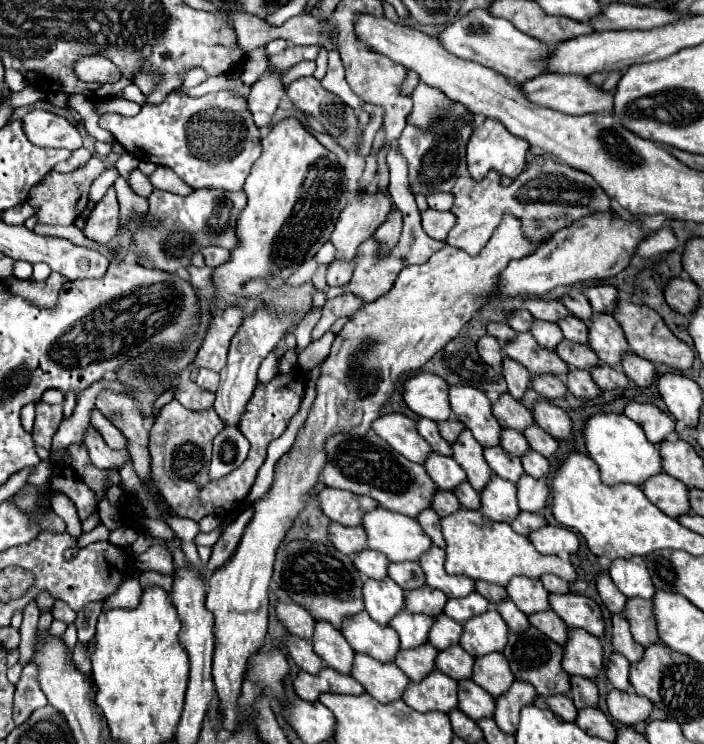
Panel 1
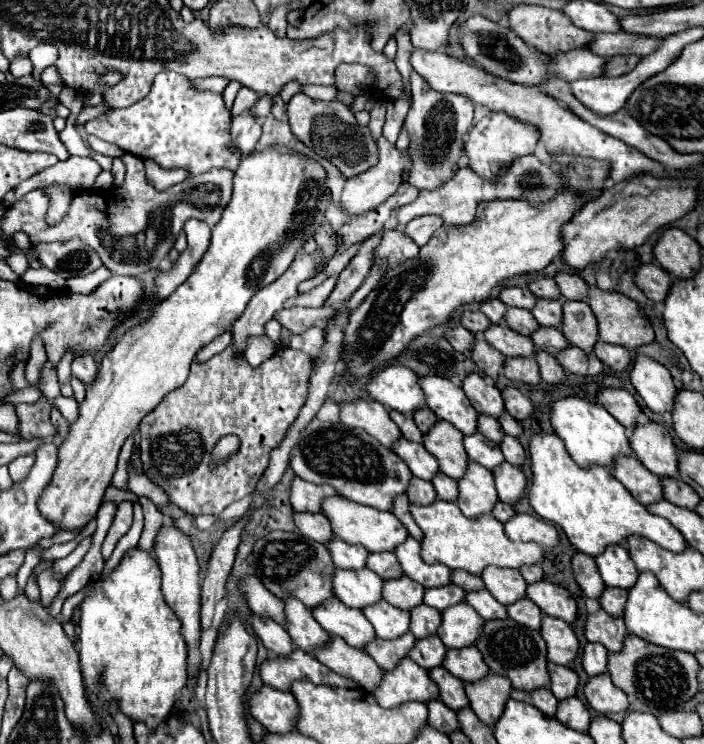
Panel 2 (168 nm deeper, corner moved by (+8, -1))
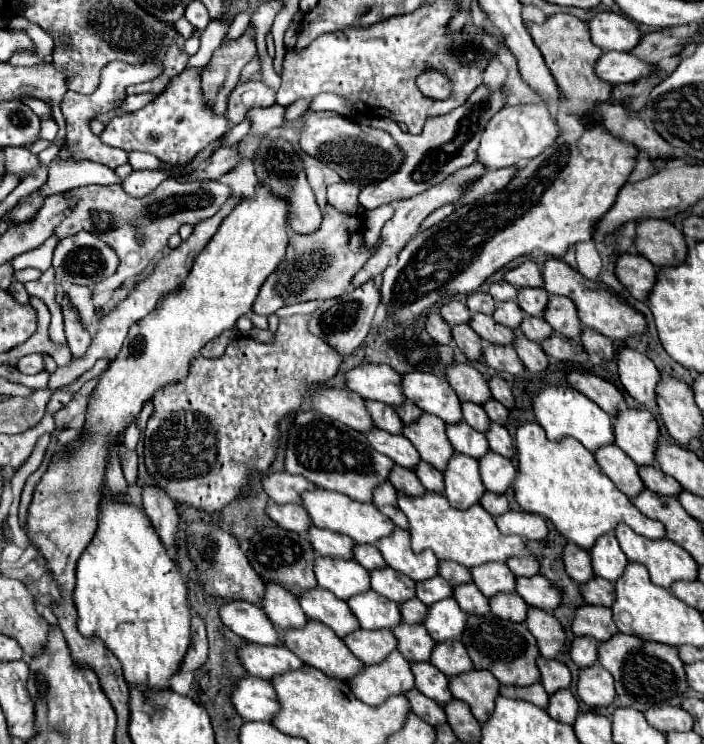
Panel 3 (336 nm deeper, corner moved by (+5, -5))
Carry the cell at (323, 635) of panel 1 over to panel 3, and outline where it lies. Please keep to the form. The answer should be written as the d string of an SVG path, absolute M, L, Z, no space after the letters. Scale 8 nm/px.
M265 583L261 607L265 615L273 621L273 625L279 629L303 627L307 623L307 617L299 607L297 597L277 583Z

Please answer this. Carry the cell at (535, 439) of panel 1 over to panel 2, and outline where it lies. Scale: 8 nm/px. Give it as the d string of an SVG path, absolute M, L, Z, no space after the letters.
M504 413L504 417L500 417L498 421L500 421L500 425L502 425L502 429L504 429L504 433L506 433L506 435L520 437L520 435L524 433L522 423L518 423L518 421L516 421L512 415L508 415L508 413Z

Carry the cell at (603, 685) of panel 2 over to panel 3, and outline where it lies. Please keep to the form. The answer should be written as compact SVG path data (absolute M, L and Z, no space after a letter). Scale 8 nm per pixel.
M599 663L579 671L577 695L589 707L611 705L615 699L615 685L611 673L607 673Z

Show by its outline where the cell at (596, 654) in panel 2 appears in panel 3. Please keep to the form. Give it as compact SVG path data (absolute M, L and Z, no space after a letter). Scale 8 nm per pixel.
M575 637L571 641L569 655L577 667L597 663L597 641L593 637Z

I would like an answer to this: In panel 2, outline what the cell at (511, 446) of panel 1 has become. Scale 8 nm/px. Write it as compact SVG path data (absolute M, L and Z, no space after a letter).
M478 417L478 431L490 439L492 443L500 445L502 439L504 439L504 431L502 431L502 425L498 423L498 419L492 419L492 417Z

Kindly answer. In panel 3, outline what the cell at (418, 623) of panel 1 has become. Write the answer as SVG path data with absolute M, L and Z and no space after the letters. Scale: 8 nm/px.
M375 591L349 597L347 605L363 629L391 629L401 623L397 603Z

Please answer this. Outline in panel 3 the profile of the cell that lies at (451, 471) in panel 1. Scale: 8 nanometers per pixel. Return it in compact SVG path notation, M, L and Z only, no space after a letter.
M377 427L363 431L363 435L367 437L367 441L373 445L375 451L391 457L395 463L399 463L401 467L413 469L415 461L419 461L419 453L415 451L415 447L411 445L411 441L407 441L403 435L393 435L387 431L381 431Z

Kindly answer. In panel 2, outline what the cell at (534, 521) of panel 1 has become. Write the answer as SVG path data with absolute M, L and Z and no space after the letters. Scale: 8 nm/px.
M498 503L498 505L496 505L496 509L492 511L492 515L494 515L498 521L506 523L506 521L508 521L508 519L512 519L516 513L514 513L514 507L512 507L512 505L504 505L504 503Z

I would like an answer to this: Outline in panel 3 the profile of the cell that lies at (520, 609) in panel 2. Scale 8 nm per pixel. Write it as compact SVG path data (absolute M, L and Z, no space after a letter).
M497 593L489 597L489 605L491 605L493 615L503 617L507 621L515 621L515 623L525 621L527 607L529 607L523 599L519 599L517 593Z

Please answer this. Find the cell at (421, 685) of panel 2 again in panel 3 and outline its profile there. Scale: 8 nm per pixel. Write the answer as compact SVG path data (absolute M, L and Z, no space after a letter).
M399 651L389 653L381 663L363 665L349 681L353 695L367 705L381 705L387 697L405 693L415 687L409 663Z

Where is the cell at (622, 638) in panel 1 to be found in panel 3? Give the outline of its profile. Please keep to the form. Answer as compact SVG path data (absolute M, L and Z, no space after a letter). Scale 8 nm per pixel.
M581 605L575 611L571 631L577 637L593 637L597 641L607 641L617 633L611 609L603 605Z

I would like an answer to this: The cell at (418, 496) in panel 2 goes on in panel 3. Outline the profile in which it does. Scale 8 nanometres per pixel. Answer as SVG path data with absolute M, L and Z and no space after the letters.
M393 465L389 473L389 483L407 495L423 495L423 485L419 485L419 479L413 475L411 469L405 469L401 465Z

